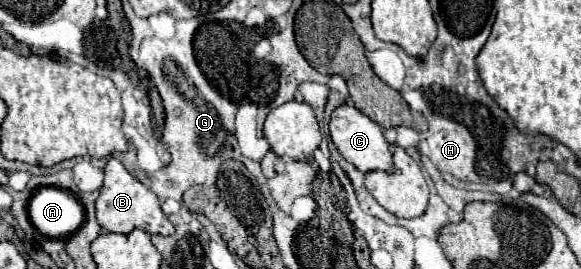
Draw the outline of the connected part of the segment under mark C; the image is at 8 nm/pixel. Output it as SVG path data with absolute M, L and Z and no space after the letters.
M342 104L332 112L332 116L330 116L330 138L332 138L334 146L338 148L338 152L350 164L354 164L358 170L362 170L364 174L370 170L390 172L392 154L388 150L388 142L382 134L382 128L376 122L372 122L366 114L356 110L352 104Z

